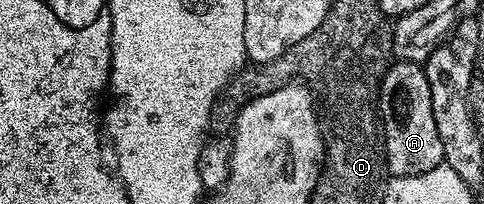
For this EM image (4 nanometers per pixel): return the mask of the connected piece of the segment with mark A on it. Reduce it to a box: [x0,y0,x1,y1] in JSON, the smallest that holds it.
[379,60,444,178]

